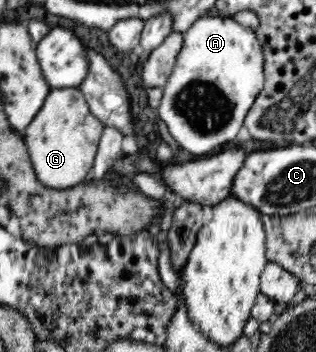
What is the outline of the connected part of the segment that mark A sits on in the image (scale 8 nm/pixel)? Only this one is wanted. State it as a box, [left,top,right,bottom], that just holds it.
[157,16,265,156]

